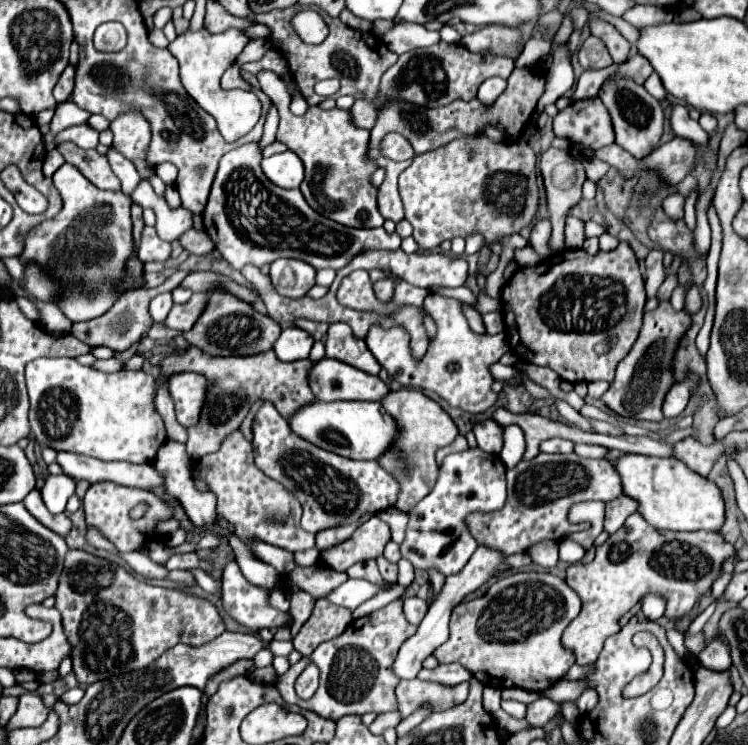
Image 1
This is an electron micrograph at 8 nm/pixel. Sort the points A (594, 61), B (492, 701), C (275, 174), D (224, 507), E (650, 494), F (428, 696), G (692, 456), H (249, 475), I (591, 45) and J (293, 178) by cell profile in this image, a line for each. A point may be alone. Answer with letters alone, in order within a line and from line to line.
A I
B
C J
D H
E
F
G

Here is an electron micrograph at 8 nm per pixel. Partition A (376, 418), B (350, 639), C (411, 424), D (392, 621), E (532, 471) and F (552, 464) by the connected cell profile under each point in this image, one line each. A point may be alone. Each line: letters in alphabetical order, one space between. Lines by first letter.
A
B D
C
E F

